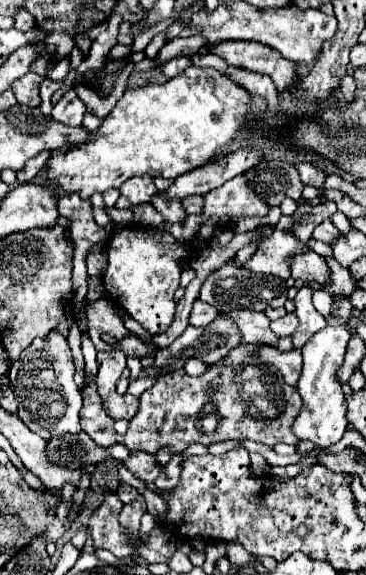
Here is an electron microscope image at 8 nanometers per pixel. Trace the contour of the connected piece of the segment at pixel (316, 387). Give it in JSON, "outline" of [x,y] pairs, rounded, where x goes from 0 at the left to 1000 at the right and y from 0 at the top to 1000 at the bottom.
{"outline":[[[891,567],[847,595],[825,605],[831,637],[825,637],[825,657],[814,664],[814,682],[831,696],[820,720],[809,723],[798,737],[798,751],[814,765],[847,765],[869,779],[902,779],[918,769],[934,765],[951,727],[945,727],[945,692],[934,685],[934,671],[913,657],[913,643],[934,637],[945,595],[956,591],[956,577],[940,567]]]}

